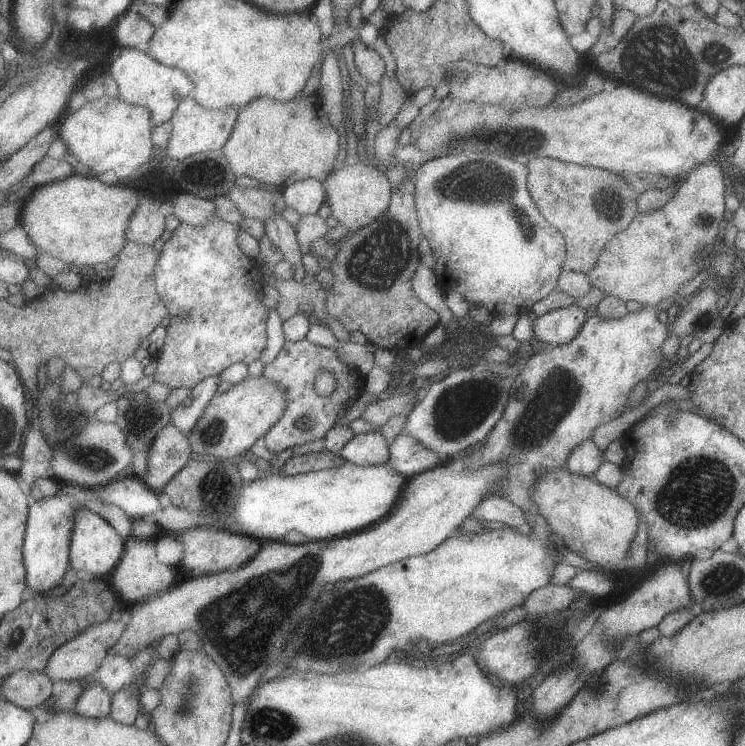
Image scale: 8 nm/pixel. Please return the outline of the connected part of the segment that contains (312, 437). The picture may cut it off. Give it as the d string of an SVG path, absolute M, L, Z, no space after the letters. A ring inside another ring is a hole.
M309 339L287 341L275 361L265 366L265 376L282 384L282 388L288 390L290 398L286 415L265 437L269 451L280 453L294 446L326 439L338 425L337 421L344 406L358 395L358 372L356 368L350 368L342 361L339 350L320 346ZM322 370L336 372L338 376L338 390L330 397L321 396L316 390L318 374Z

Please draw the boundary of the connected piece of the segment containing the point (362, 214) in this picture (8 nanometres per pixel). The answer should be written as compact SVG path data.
M342 161L338 169L324 182L328 194L327 202L330 204L333 216L352 232L365 228L366 224L373 223L378 216L385 215L389 211L390 194L393 194L390 182L380 170L376 170L376 167L369 163L359 161L350 165Z

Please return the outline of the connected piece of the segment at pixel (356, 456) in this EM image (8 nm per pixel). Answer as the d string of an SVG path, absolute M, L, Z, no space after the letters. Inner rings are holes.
M380 431L366 432L357 435L340 454L356 465L384 465L389 460L389 442Z

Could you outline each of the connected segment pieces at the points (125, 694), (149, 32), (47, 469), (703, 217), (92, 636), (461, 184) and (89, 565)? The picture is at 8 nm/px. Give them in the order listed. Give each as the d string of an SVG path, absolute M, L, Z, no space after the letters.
M130 684L116 692L113 699L111 718L126 726L137 725L138 718L144 712L140 700L140 684Z
M127 11L114 23L116 38L122 48L138 48L151 43L157 34L157 27L138 12Z
M37 421L32 422L33 427L27 434L27 439L25 440L25 448L23 453L24 465L22 470L18 473L20 477L27 482L32 488L40 478L55 478L56 474L52 471L54 468L54 449L51 443L48 441L46 434L43 429L39 426Z
M719 160L716 163L705 163L695 167L686 174L684 182L675 187L675 196L660 210L637 214L631 224L619 234L616 234L604 246L604 252L600 254L598 262L591 272L588 272L589 282L592 287L598 288L605 294L610 294L626 302L660 304L662 300L674 298L684 282L692 280L700 274L698 262L694 260L696 252L706 252L706 248L712 248L712 242L723 233L725 210L725 193L729 188L727 180L728 169Z
M98 622L94 626L90 626L81 636L76 636L65 647L60 648L54 659L51 660L50 666L46 673L54 682L72 680L82 680L88 676L97 676L102 671L106 658L109 656L111 649L118 644L118 640L122 640L122 636L126 634L127 626L124 622Z
M460 152L455 156L444 156L424 162L422 166L412 168L411 177L416 186L416 210L422 228L423 238L428 240L436 258L436 268L438 270L439 287L441 291L454 290L470 303L472 307L484 306L495 316L500 315L520 315L522 312L531 311L534 304L540 302L558 288L559 278L564 272L564 260L566 260L567 247L564 236L552 228L544 216L538 212L534 200L530 198L530 192L526 188L526 165L516 164L514 160L496 154L486 152Z
M80 508L77 520L72 548L73 568L77 572L85 571L95 575L96 578L109 580L124 559L128 547L127 541L107 519L92 512L90 508Z

